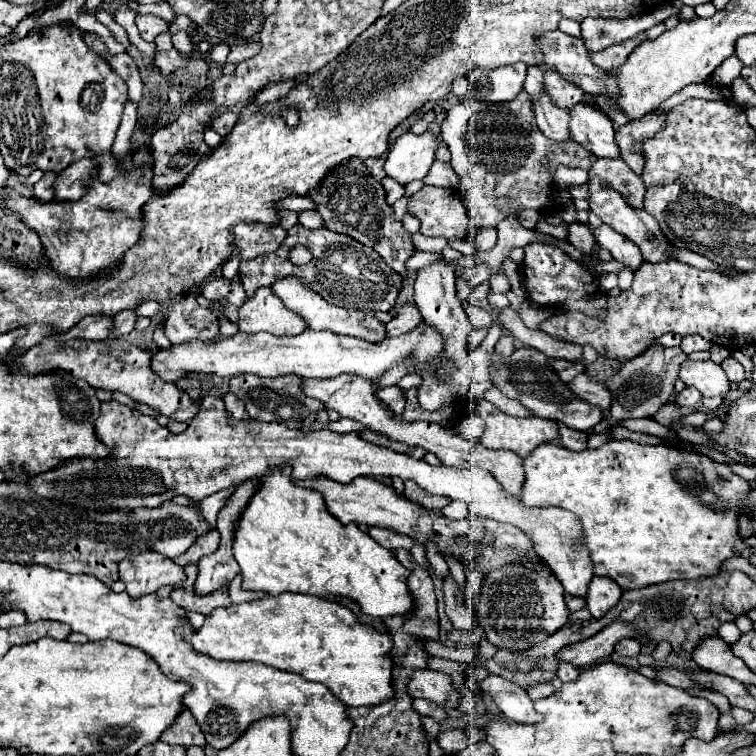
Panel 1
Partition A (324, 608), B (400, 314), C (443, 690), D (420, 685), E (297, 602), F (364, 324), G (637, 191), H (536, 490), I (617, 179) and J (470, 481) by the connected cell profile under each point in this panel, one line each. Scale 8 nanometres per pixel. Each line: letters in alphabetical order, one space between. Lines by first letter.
A E
B
C D
F
G I
H
J

